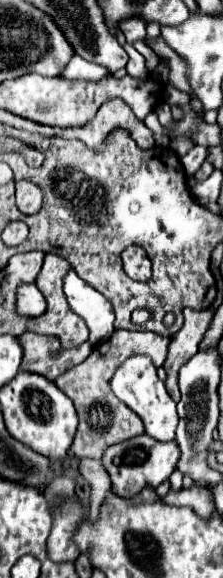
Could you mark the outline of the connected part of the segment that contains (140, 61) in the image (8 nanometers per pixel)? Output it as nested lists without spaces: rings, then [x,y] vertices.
[[[126,43],[123,48],[129,56],[126,71],[135,79],[147,80],[151,72],[147,69],[144,57],[130,44]]]

